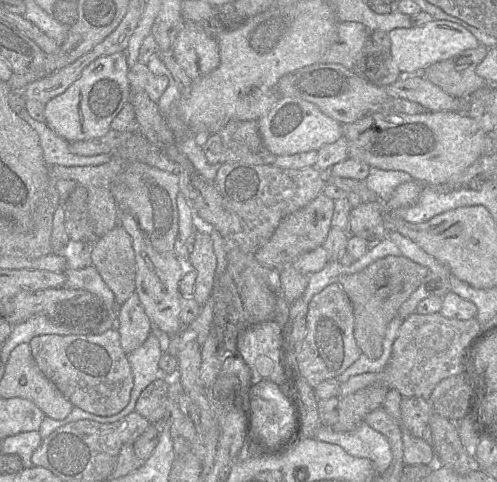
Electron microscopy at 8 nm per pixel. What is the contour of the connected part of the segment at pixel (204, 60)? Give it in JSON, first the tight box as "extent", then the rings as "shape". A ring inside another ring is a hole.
{"extent":[171,20,220,81],"shape":[[[184,20],[171,48],[171,54],[186,75],[195,81],[220,64],[220,48],[215,38],[200,23]]]}

